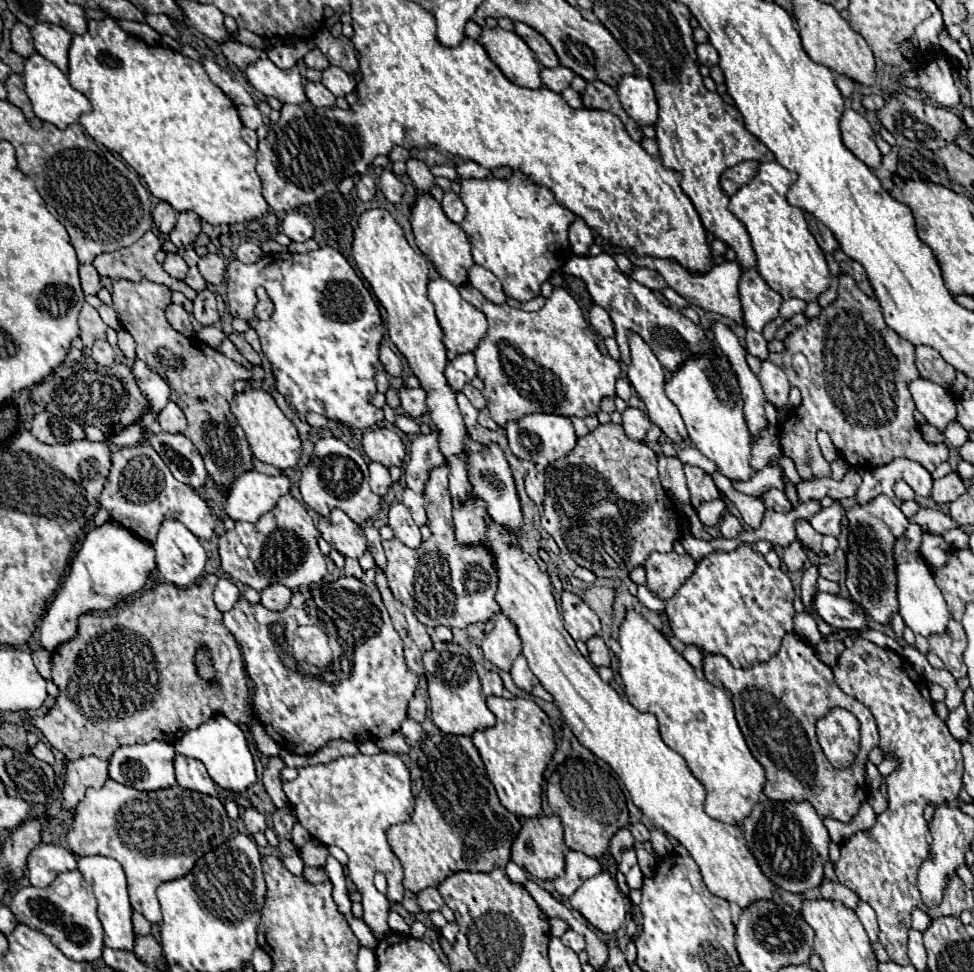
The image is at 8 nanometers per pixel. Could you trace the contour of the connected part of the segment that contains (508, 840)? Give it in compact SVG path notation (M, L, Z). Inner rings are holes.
M435 734L425 740L429 776L415 800L409 822L387 830L389 846L405 870L405 888L411 892L439 886L453 872L491 872L511 860L511 844L525 818L499 804L493 784L469 736Z

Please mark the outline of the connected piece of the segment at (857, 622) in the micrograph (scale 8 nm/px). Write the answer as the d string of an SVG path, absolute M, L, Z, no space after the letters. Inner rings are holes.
M817 592L813 596L811 608L819 618L823 618L829 626L833 628L843 628L843 630L865 630L867 628L867 618L865 612L851 600Z

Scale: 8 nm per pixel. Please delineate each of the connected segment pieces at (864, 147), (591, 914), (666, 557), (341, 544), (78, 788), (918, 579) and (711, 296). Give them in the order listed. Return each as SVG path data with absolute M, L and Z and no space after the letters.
M845 110L841 118L841 134L845 146L871 170L881 166L881 152L875 144L871 124L855 110Z
M607 872L585 880L569 902L587 918L587 922L605 934L617 932L625 920L623 892Z
M652 552L645 562L647 588L661 600L669 600L677 588L693 574L697 562L689 554Z
M331 510L329 516L319 520L321 536L343 556L361 558L367 550L367 538L363 528L355 524L343 510Z
M85 756L73 762L67 762L65 768L65 786L61 792L61 808L63 810L75 810L75 806L81 802L81 796L85 796L85 790L89 786L101 788L107 774L107 762L95 756Z
M909 524L907 532L897 540L895 544L895 560L897 560L897 598L899 598L899 614L903 616L907 628L911 628L915 634L921 634L929 638L931 634L941 634L945 632L949 624L949 610L943 600L941 590L937 588L931 568L927 562L919 556L919 546L921 546L921 536L925 530L919 524Z
M595 236L593 244L597 244L607 254L625 254L635 266L657 270L667 280L669 288L673 288L677 294L681 294L685 300L689 300L693 306L699 306L699 308L709 310L709 312L717 312L717 314L721 314L725 318L731 318L735 322L743 322L739 290L737 290L739 278L741 278L741 268L739 268L737 262L721 262L721 264L709 268L709 272L703 272L701 276L693 276L693 272L689 272L687 268L681 268L681 264L677 264L677 260L661 260L661 258L651 258L651 256L637 256L631 248L617 246L617 244L601 238L601 236Z

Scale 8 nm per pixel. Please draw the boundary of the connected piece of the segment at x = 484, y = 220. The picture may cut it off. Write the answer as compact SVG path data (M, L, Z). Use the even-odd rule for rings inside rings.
M513 172L509 180L485 178L485 180L461 180L461 200L469 210L469 242L475 264L489 268L503 284L503 292L519 302L527 302L541 292L541 284L551 278L553 272L563 268L567 258L571 258L571 246L567 230L575 220L575 214L565 206L557 204L551 190L533 184L523 172Z

